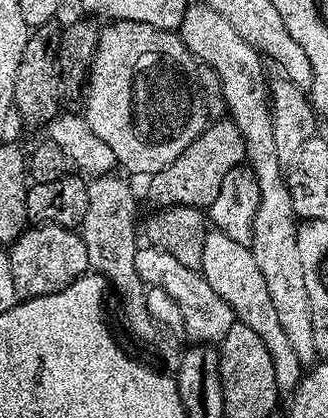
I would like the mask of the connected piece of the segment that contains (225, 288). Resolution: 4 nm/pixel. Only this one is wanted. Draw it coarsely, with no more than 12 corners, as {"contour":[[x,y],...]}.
{"contour":[[208,230],[201,274],[265,341],[280,393],[305,374],[250,246]]}

